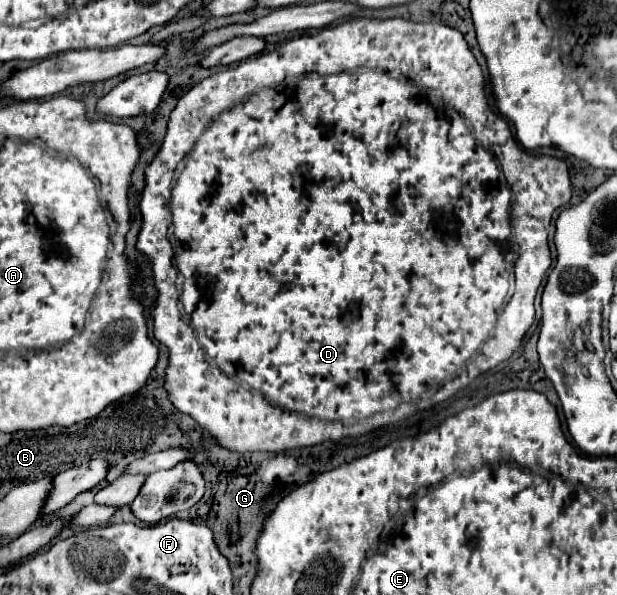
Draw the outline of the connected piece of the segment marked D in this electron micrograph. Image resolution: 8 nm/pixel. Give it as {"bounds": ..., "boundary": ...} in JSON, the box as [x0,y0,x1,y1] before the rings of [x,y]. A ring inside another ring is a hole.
{"bounds":[137,17,571,453],"boundary":[[[353,17],[341,25],[321,29],[314,35],[302,34],[291,37],[291,41],[287,41],[285,45],[281,45],[271,53],[249,57],[235,69],[223,69],[203,79],[189,93],[185,93],[179,99],[177,107],[171,111],[167,135],[161,143],[159,153],[147,167],[147,175],[149,175],[147,185],[143,189],[143,199],[139,203],[143,215],[143,229],[137,239],[137,249],[151,257],[155,287],[159,293],[157,305],[153,307],[151,315],[155,319],[155,339],[169,347],[165,389],[169,393],[171,403],[181,413],[191,415],[201,427],[205,427],[219,441],[219,445],[233,451],[279,453],[283,449],[311,447],[323,441],[337,443],[343,437],[368,434],[378,430],[378,411],[391,409],[389,423],[392,425],[401,423],[406,418],[449,399],[461,387],[471,383],[479,373],[509,359],[513,351],[519,347],[525,331],[533,323],[535,293],[543,281],[543,275],[551,267],[551,251],[547,243],[551,215],[557,207],[565,205],[571,199],[569,169],[565,161],[543,153],[529,153],[527,149],[519,147],[519,143],[511,133],[509,123],[489,107],[481,67],[473,57],[473,53],[469,51],[463,35],[457,29],[441,23],[411,23],[405,19],[377,21],[377,19]],[[297,75],[303,75],[303,79],[297,81],[285,79]],[[415,83],[419,83],[419,87],[439,89],[441,97],[449,105],[453,105],[455,111],[439,111],[435,101],[431,101],[431,95],[419,89]],[[461,115],[465,115],[469,125],[473,125],[475,137],[467,129]],[[183,159],[185,159],[185,169],[181,171],[177,185],[173,189],[175,167]],[[511,227],[515,233],[515,241],[519,245],[517,263],[515,263],[515,251],[511,247]],[[175,247],[177,247],[179,269],[175,267],[175,255],[173,255]]]}

